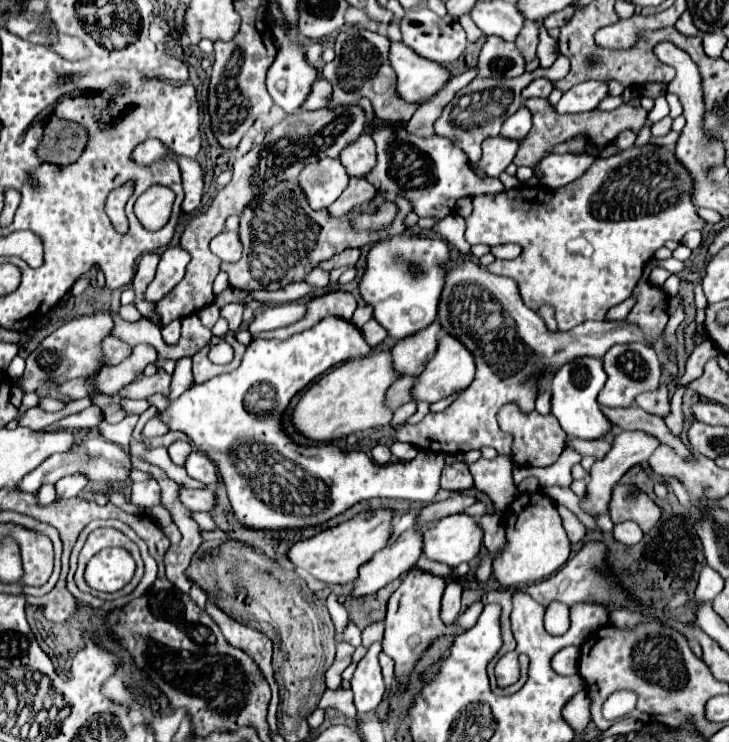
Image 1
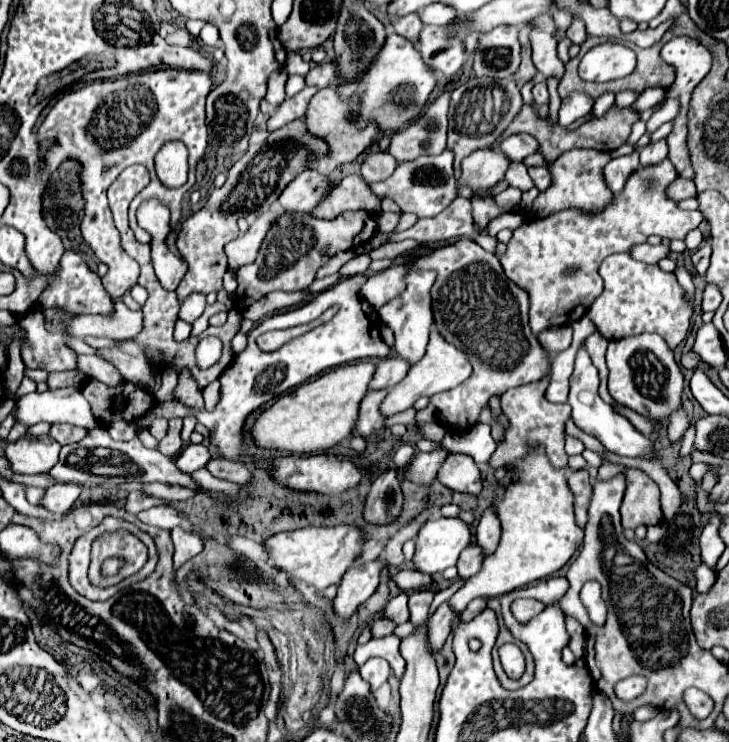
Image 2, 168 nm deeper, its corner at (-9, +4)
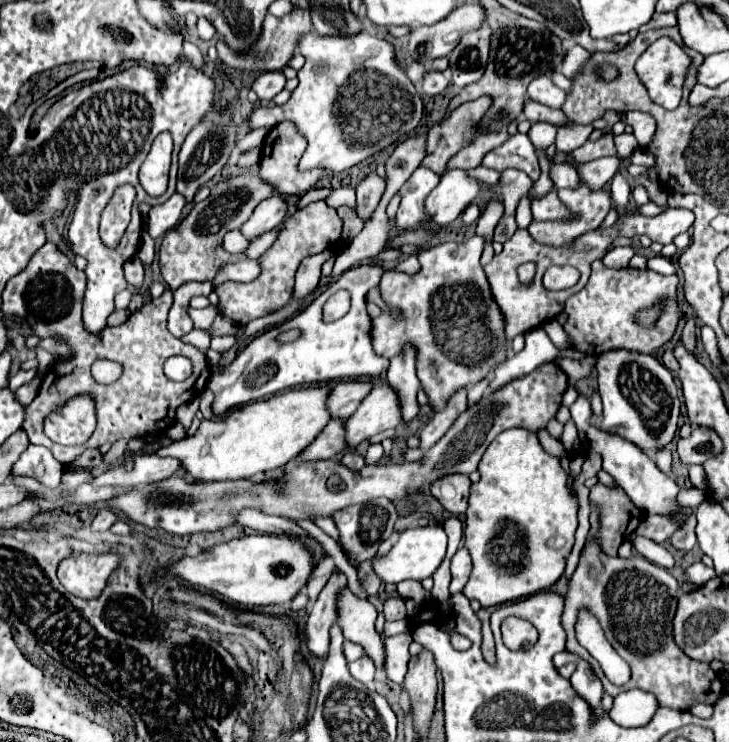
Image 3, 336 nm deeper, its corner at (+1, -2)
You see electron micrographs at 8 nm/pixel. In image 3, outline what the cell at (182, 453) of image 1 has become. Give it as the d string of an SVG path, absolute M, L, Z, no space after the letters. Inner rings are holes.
M197 398L191 400L191 402L187 402L187 404L183 404L183 406L179 406L177 408L177 422L181 422L185 430L189 430L191 420L195 418L195 412L197 410L199 410L199 400Z

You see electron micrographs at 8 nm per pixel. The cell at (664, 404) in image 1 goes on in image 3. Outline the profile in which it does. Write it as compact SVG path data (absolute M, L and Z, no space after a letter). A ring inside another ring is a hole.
M661 448L659 452L655 452L655 454L653 454L653 460L657 462L657 466L659 466L663 472L669 474L669 470L671 470L671 452L669 452L669 448Z

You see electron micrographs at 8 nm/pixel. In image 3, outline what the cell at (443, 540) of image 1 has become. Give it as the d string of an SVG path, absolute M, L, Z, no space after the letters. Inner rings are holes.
M429 524L429 526L415 526L399 532L397 542L393 544L391 552L387 556L377 558L375 572L379 578L387 584L397 584L401 580L425 580L433 576L433 572L441 566L447 552L447 536L441 524Z

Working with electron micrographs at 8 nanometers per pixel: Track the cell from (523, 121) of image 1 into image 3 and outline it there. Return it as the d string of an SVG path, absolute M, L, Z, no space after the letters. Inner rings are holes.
M515 134L505 144L489 152L483 160L487 168L495 168L499 172L507 168L523 170L533 182L539 178L539 162L533 144L529 142L527 134Z

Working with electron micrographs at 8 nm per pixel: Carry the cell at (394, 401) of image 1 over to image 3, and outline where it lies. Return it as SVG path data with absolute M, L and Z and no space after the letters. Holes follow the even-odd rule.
M331 420L327 428L317 436L317 440L299 456L303 460L327 460L335 458L337 454L347 450L347 440L345 440L345 422L347 420Z

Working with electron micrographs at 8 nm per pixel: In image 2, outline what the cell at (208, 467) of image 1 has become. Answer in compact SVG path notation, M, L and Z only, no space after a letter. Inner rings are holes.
M189 444L175 456L175 466L181 472L189 472L191 474L191 472L203 468L209 460L211 460L211 454L209 454L207 446L203 446L203 444Z

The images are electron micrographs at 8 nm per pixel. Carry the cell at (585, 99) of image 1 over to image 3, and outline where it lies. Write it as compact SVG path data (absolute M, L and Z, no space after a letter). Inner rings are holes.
M537 122L529 130L529 138L535 148L551 146L555 142L555 134L557 134L557 126L553 126L549 122Z

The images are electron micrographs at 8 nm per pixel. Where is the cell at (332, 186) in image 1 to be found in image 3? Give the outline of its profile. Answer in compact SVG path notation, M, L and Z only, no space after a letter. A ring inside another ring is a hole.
M275 194L267 200L263 200L255 208L253 216L241 226L241 232L251 240L253 236L259 236L259 234L275 228L277 224L281 224L285 220L285 216L287 216L287 200L279 194Z

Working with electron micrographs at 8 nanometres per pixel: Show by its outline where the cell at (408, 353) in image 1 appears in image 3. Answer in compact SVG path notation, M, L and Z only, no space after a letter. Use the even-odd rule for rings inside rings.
M343 380L339 382L329 400L327 400L327 408L331 412L333 418L349 418L355 408L361 404L361 400L367 396L367 392L371 392L373 382L369 380Z

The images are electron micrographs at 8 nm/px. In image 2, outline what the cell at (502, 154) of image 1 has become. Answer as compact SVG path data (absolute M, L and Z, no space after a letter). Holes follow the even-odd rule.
M483 148L473 152L461 162L461 178L459 186L469 186L473 196L479 188L491 188L503 180L509 160L505 154L495 152L491 148Z

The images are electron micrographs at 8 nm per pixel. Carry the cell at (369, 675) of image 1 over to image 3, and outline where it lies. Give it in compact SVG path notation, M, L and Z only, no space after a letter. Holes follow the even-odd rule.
M361 658L357 662L351 662L349 664L349 672L355 680L359 680L361 684L369 684L373 682L373 676L375 676L375 664L371 662L371 658Z

